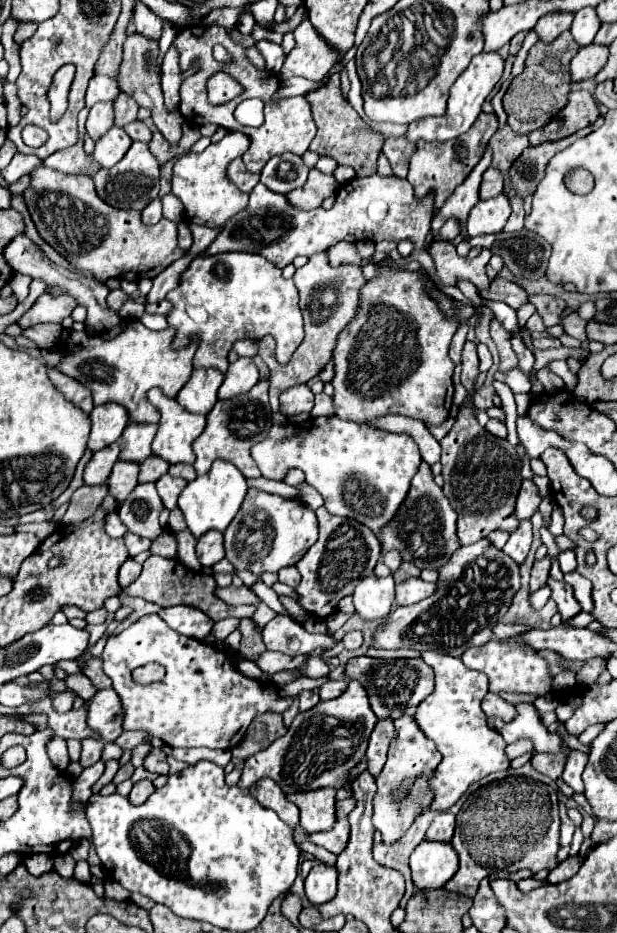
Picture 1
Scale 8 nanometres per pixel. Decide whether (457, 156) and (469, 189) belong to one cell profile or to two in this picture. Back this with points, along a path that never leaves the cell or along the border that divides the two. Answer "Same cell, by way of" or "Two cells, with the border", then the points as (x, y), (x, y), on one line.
Two cells, with the border (434, 214), (437, 214), (444, 207), (445, 201), (465, 181), (469, 173), (473, 171), (477, 163), (483, 158), (486, 148), (489, 147)

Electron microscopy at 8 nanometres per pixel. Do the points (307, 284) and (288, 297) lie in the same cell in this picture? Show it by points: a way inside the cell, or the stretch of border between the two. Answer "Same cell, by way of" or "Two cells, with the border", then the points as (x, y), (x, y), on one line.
Two cells, with the border (294, 352), (304, 341), (306, 333), (304, 330), (304, 317), (300, 308), (299, 290), (293, 278)

